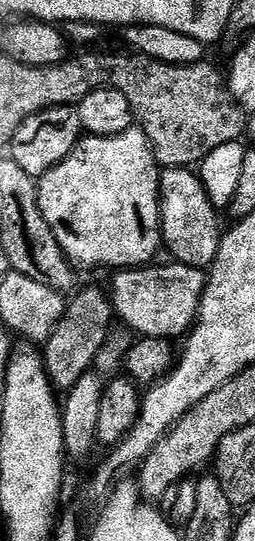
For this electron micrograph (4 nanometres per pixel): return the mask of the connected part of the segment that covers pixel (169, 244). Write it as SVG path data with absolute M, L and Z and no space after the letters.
M168 167L160 175L160 210L166 249L176 261L205 270L219 251L222 231L218 211L208 198L198 175L186 167Z

